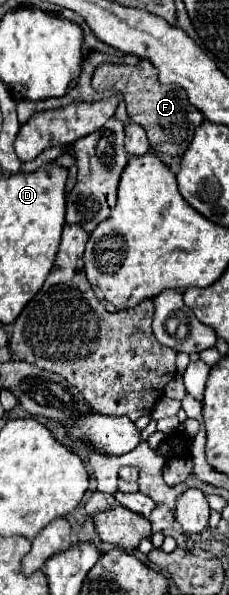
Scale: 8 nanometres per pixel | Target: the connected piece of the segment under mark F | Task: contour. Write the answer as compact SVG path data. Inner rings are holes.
M138 60L134 66L128 64L102 64L92 74L92 86L96 90L120 90L124 94L124 102L128 108L128 116L132 122L140 124L150 140L150 146L162 154L182 156L192 142L194 128L204 120L202 112L190 104L184 88L176 88L172 84L160 84L158 70L150 60Z

